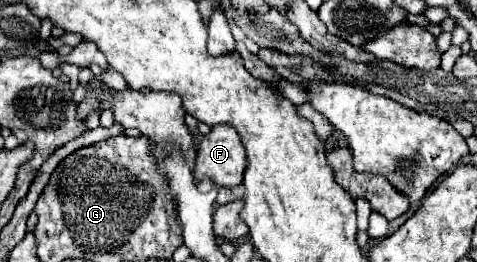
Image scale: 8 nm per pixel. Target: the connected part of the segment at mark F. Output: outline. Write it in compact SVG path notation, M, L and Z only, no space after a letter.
M218 124L202 138L196 154L196 178L212 178L216 186L240 186L246 170L246 150L234 126Z

